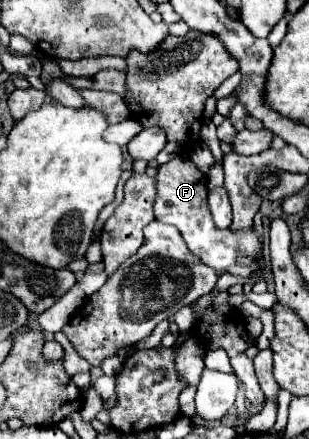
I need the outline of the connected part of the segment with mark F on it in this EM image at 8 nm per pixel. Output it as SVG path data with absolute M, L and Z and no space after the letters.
M175 157L173 161L159 167L157 173L157 199L155 199L155 219L165 221L169 225L175 225L187 247L211 269L215 269L219 275L225 273L231 265L237 265L237 259L245 255L247 259L255 261L261 251L261 239L255 227L249 229L217 229L213 225L213 217L209 213L207 203L207 177L201 175L201 171L189 161L189 157Z

